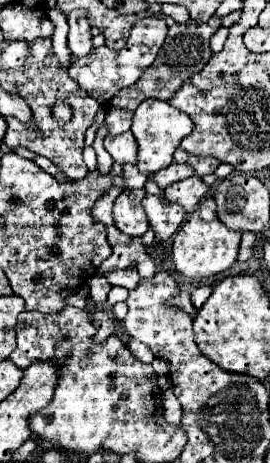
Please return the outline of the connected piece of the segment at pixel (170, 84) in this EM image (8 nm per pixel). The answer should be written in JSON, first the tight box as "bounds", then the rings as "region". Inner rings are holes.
{"bounds":[110,16,220,110],"region":[[[212,16],[208,22],[188,20],[184,24],[178,24],[172,18],[164,18],[164,20],[168,24],[168,38],[166,38],[162,50],[158,52],[156,60],[146,68],[146,72],[138,78],[136,84],[132,84],[130,88],[122,88],[122,92],[118,92],[118,96],[114,96],[110,100],[110,106],[136,110],[138,104],[148,98],[170,100],[170,96],[174,96],[174,92],[182,86],[182,80],[190,78],[194,72],[202,70],[206,66],[206,62],[210,60],[210,56],[212,56],[210,36],[220,28],[220,18]]]}

